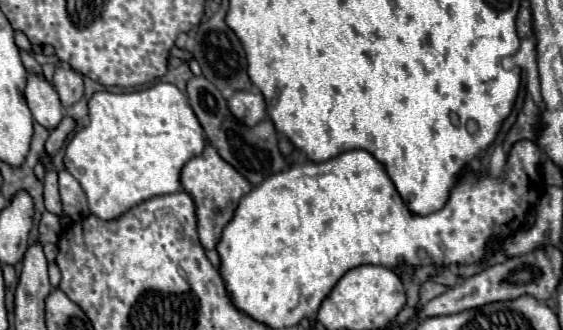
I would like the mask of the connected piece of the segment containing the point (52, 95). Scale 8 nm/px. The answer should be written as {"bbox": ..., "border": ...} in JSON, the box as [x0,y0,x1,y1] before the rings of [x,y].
{"bbox":[25,72,63,130],"border":[[[27,72],[25,100],[33,118],[47,130],[53,130],[61,122],[63,106],[61,106],[59,94],[41,74]]]}

